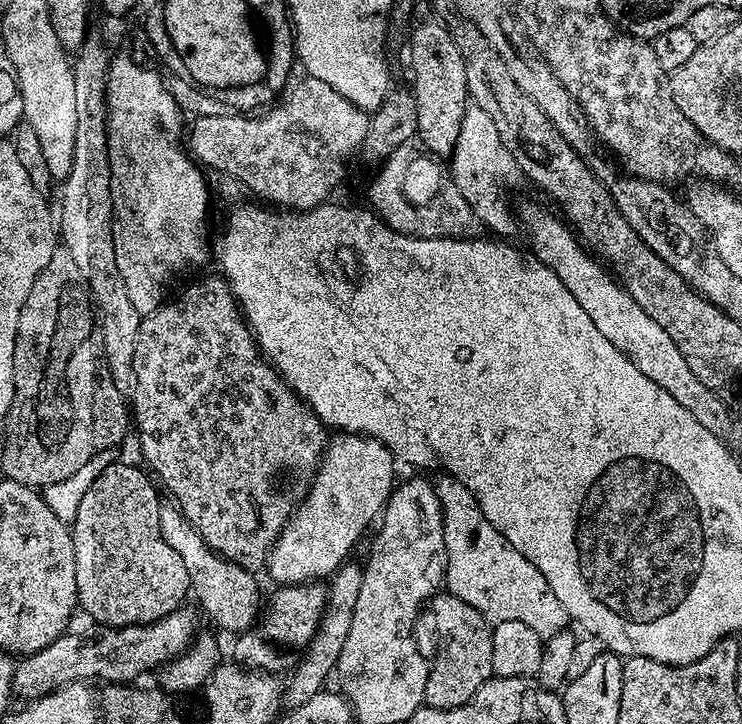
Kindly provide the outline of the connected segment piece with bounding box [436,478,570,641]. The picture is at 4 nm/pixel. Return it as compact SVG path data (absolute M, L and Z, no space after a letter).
M444 478L436 484L436 493L440 495L440 508L444 511L447 591L474 606L493 626L515 620L526 622L543 641L565 631L570 624L568 615L562 602L554 598L554 590L550 590L546 578L542 578L525 556L508 545L508 539L482 514L470 490L462 482Z

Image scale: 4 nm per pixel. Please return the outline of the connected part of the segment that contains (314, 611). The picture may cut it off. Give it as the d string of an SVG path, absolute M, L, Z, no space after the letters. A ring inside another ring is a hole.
M320 582L289 584L275 590L277 592L273 594L272 600L276 603L276 609L273 612L265 611L262 622L235 637L236 645L233 646L232 652L236 656L233 657L235 663L245 670L287 673L293 667L298 653L306 649L311 642L319 626L321 611L328 602L329 589Z

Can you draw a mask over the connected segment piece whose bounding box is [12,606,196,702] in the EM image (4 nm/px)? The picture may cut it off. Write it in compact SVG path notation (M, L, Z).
M181 606L176 611L171 612L166 618L155 620L153 624L139 624L138 626L128 626L126 628L110 628L107 626L93 627L93 632L88 632L85 636L75 636L72 630L59 636L54 642L50 642L48 648L43 648L37 652L29 652L23 657L24 661L16 664L16 669L12 675L12 691L17 697L21 696L21 701L31 702L40 700L43 696L53 695L65 686L72 686L75 680L88 680L97 676L100 680L128 680L124 682L136 682L143 672L148 672L151 668L157 669L166 664L169 660L175 660L181 652L192 642L196 620L187 612L187 607Z

